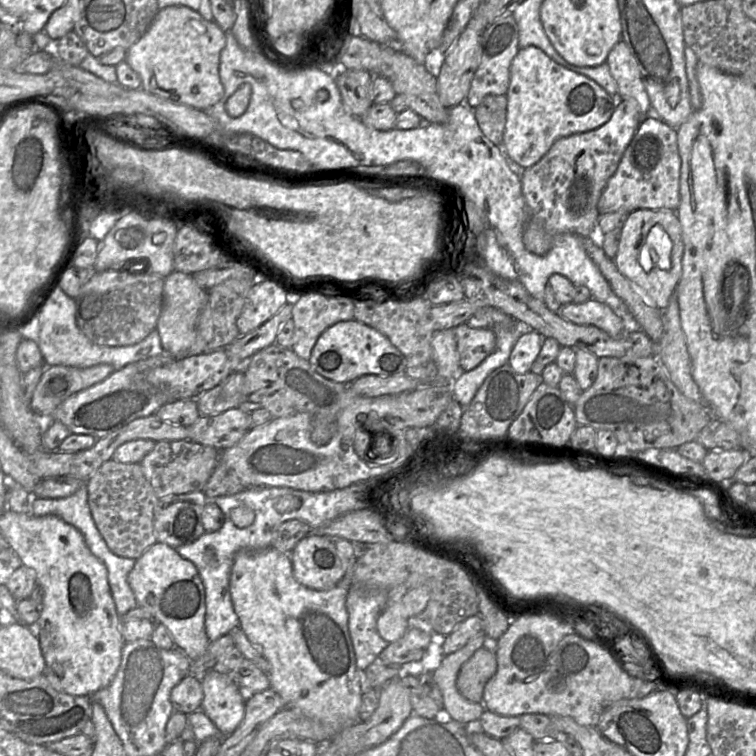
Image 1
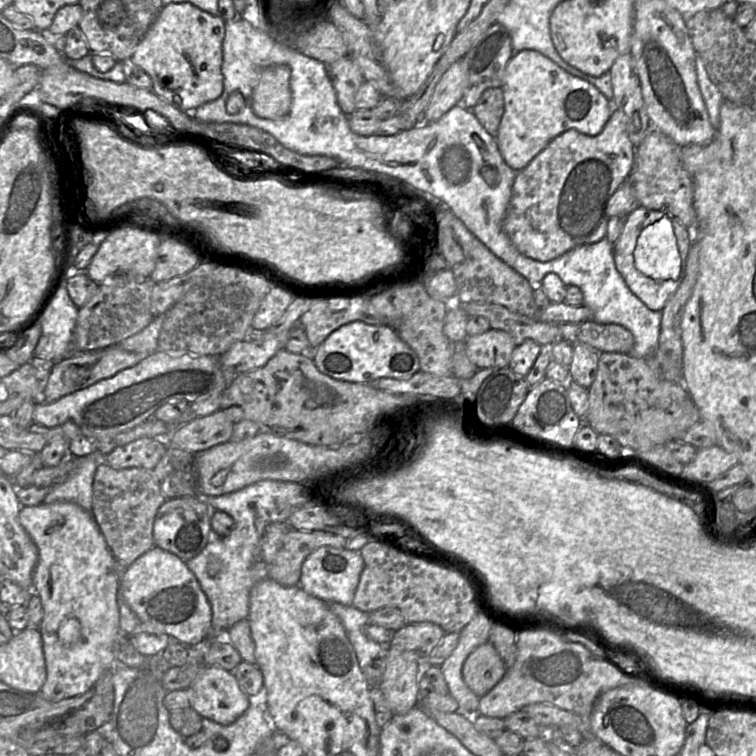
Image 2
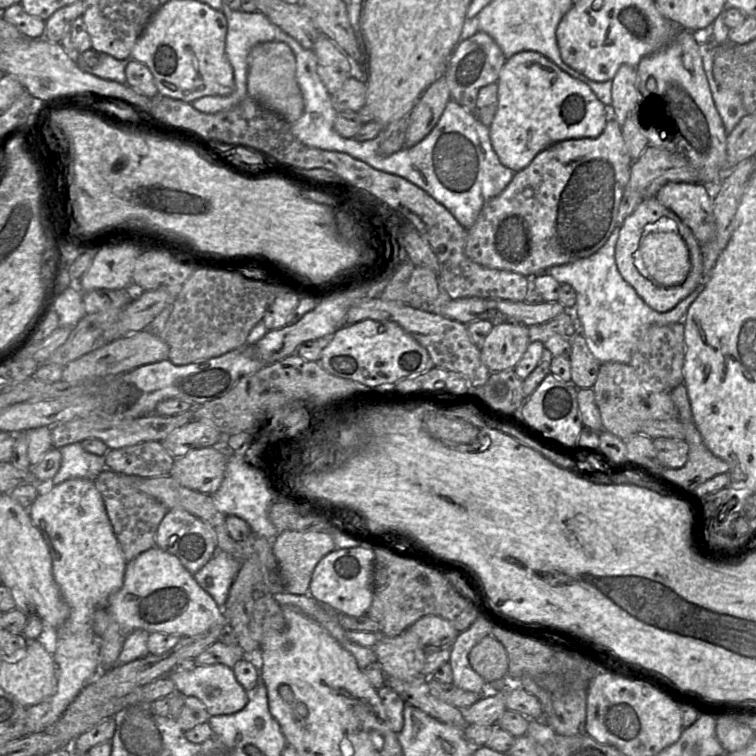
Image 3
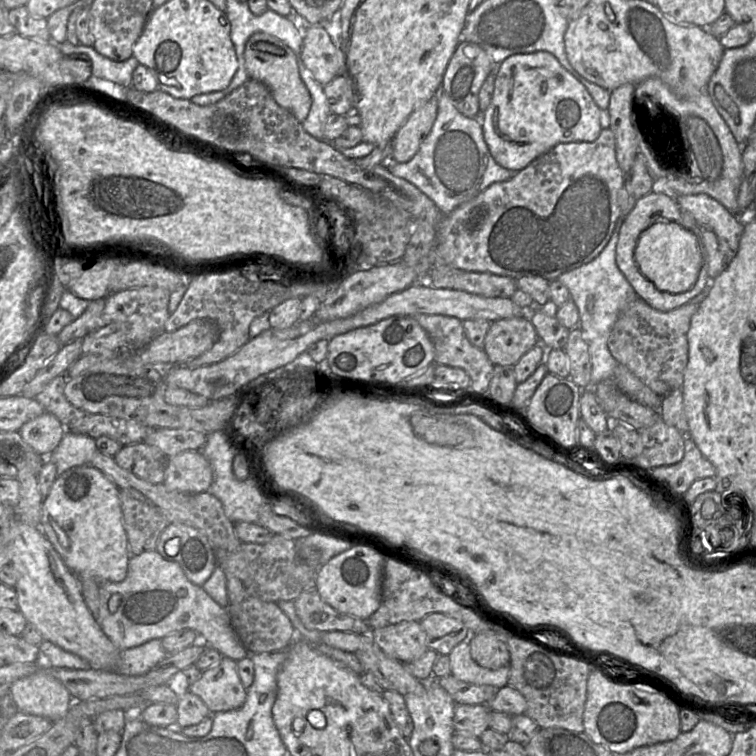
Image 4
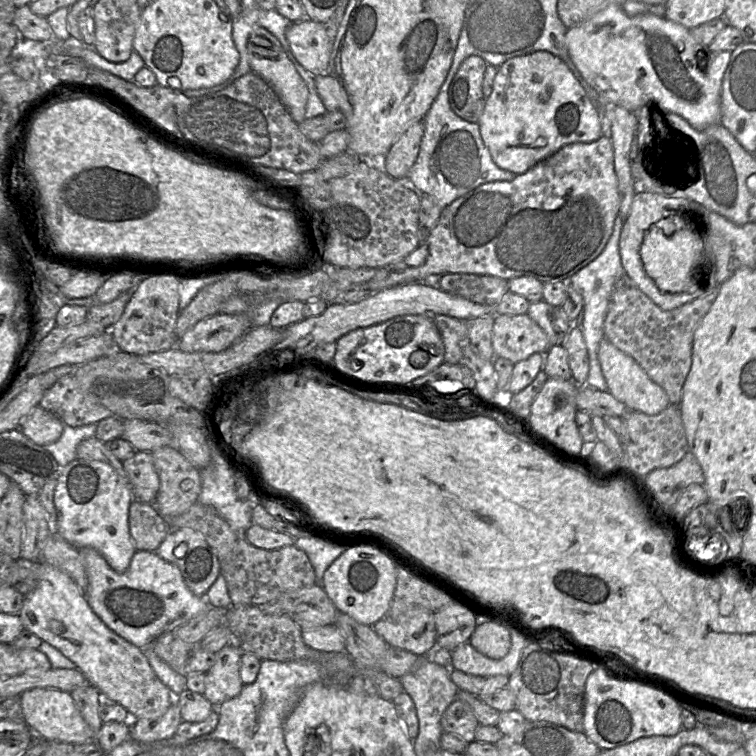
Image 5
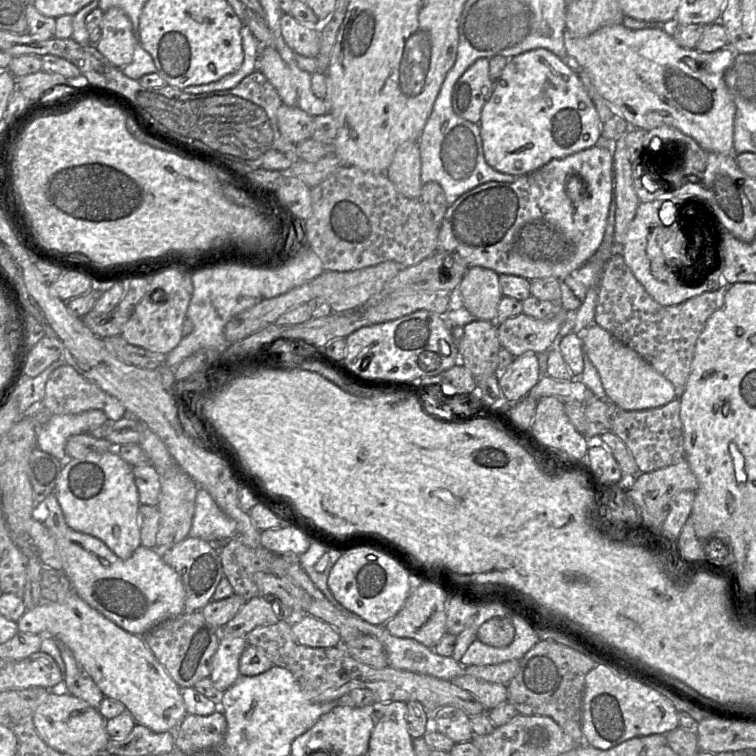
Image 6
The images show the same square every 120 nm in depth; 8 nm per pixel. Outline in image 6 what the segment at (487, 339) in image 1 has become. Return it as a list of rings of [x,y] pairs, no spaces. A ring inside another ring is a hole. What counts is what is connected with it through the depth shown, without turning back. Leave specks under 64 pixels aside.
[[[558,304],[557,313],[549,319],[537,320],[521,313],[497,326],[501,348],[515,358],[526,352],[536,354],[548,351],[565,321],[568,311]]]

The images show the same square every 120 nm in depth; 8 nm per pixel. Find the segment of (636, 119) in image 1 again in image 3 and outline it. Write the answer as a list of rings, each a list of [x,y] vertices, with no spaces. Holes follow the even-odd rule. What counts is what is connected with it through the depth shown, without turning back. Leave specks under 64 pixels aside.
[[[615,119],[607,121],[603,132],[597,138],[568,139],[549,146],[537,154],[527,167],[516,172],[507,187],[483,206],[474,224],[467,229],[466,256],[484,267],[516,272],[526,277],[534,277],[545,273],[547,269],[553,266],[564,265],[591,256],[606,243],[617,226],[620,200],[630,179],[630,168],[633,162],[627,152],[621,128]]]

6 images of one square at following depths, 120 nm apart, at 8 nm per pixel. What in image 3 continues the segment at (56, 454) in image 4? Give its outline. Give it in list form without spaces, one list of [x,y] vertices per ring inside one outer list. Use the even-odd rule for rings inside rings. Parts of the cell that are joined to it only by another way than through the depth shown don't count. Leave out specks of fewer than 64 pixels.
[[[81,442],[61,447],[62,462],[56,475],[48,485],[58,485],[73,478],[84,478],[95,481],[106,468],[104,456],[87,452]]]

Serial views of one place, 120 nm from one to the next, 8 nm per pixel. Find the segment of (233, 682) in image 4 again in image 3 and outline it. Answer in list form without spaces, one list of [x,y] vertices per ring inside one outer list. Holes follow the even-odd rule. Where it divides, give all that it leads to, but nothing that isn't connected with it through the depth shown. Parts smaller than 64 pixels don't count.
[[[224,664],[197,665],[191,671],[172,670],[166,675],[176,686],[176,691],[184,697],[198,698],[210,716],[230,715],[242,710],[249,701],[249,692],[237,681],[233,668]]]

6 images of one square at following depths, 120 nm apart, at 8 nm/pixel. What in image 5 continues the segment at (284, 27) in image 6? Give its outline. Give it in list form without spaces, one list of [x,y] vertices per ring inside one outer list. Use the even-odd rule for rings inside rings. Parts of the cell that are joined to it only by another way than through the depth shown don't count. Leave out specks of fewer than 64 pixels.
[[[308,18],[291,23],[286,31],[297,61],[313,76],[328,75],[332,42],[325,25]]]

